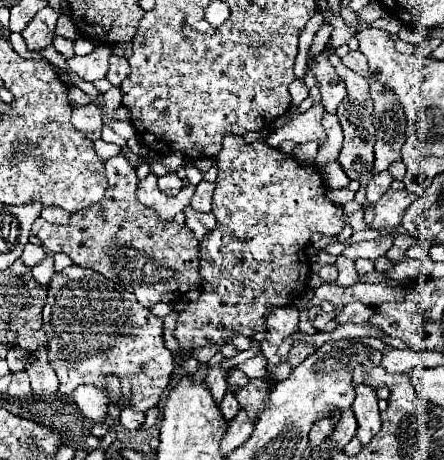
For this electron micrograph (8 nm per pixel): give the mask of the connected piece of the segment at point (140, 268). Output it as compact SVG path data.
M114 156L106 162L106 176L108 188L104 198L98 204L86 206L70 216L68 224L50 224L38 218L32 226L32 234L42 240L42 246L50 252L64 252L72 258L74 264L90 268L108 280L114 280L124 286L124 290L132 292L136 300L144 308L152 308L158 302L170 304L178 296L184 296L192 288L200 288L200 274L198 274L198 240L194 238L192 230L186 224L176 224L174 220L162 220L154 210L142 206L136 198L138 178L136 170L128 164L124 156Z

